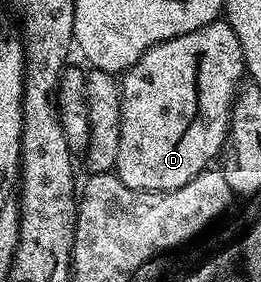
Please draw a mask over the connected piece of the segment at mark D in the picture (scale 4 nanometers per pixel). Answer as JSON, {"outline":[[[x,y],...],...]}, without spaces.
{"outline":[[[223,18],[146,49],[120,80],[120,137],[114,175],[126,186],[147,192],[174,190],[190,182],[221,155],[228,139],[232,101],[245,76],[238,34]]]}

